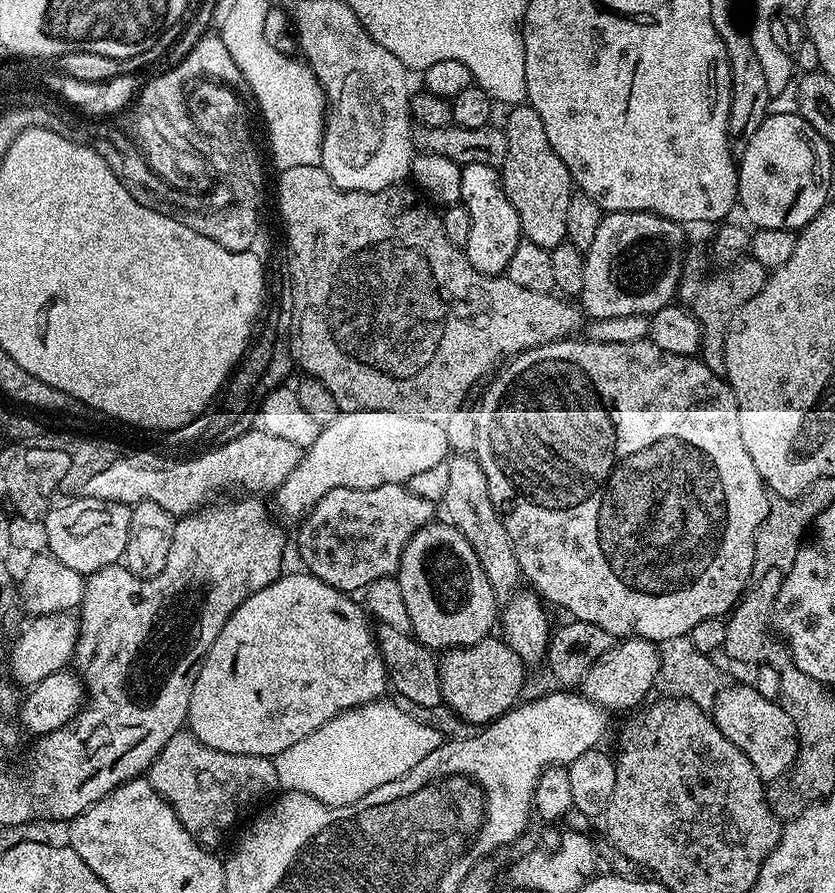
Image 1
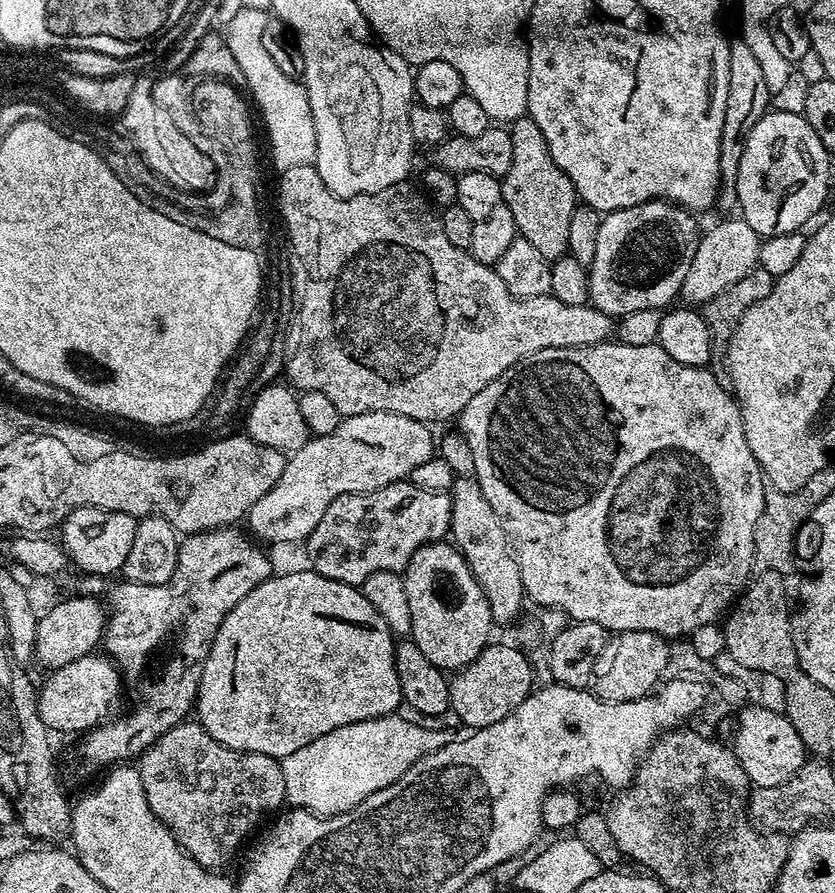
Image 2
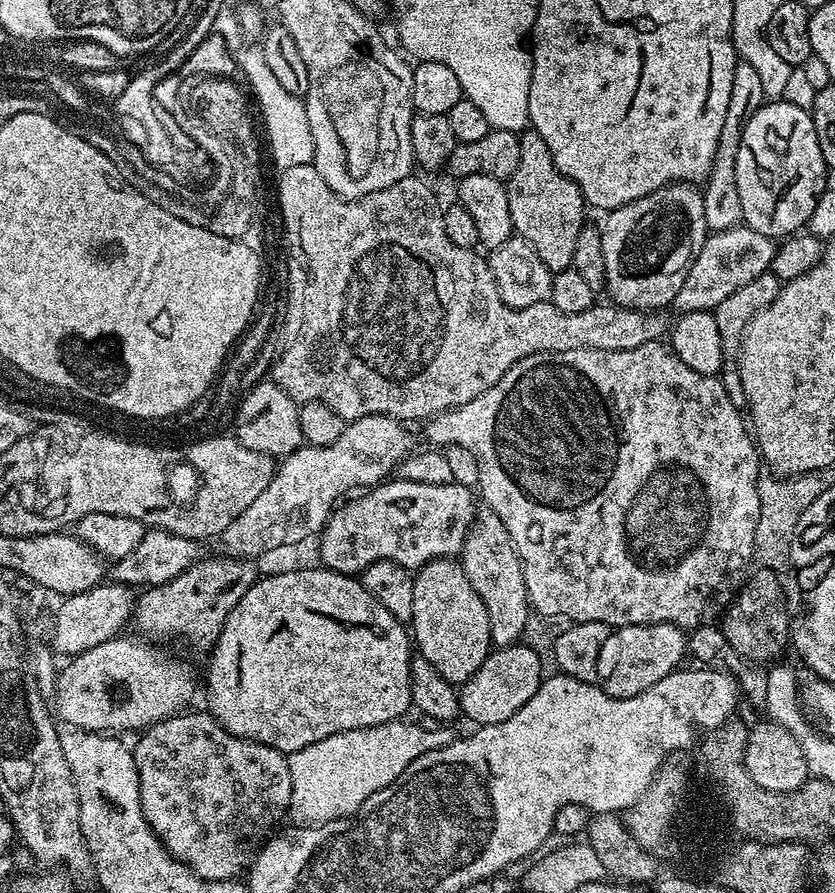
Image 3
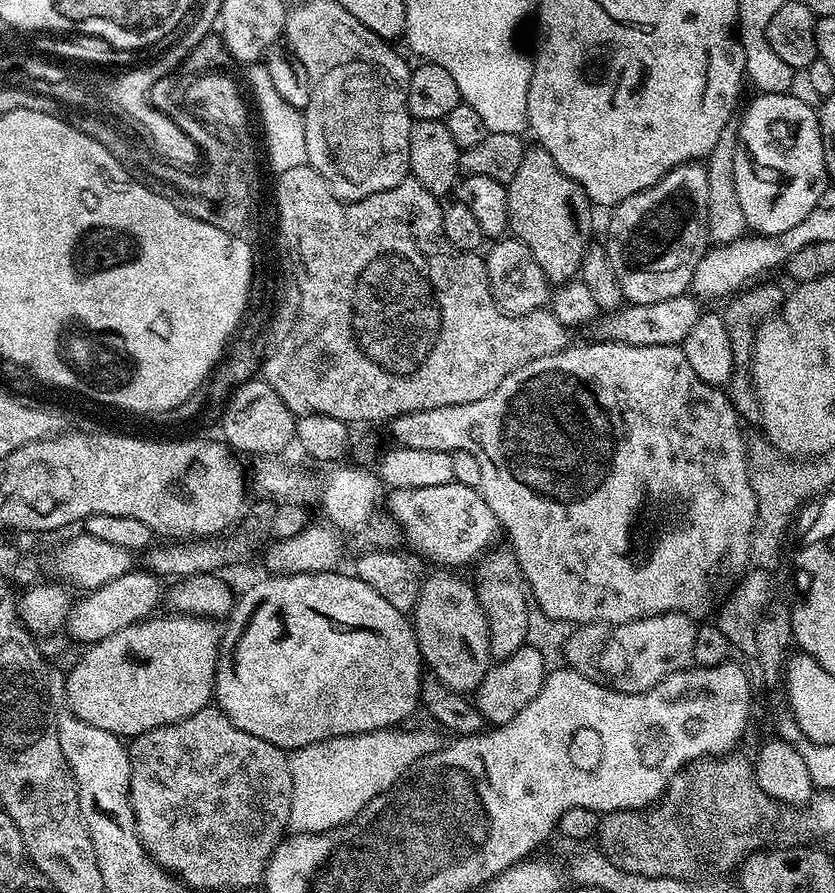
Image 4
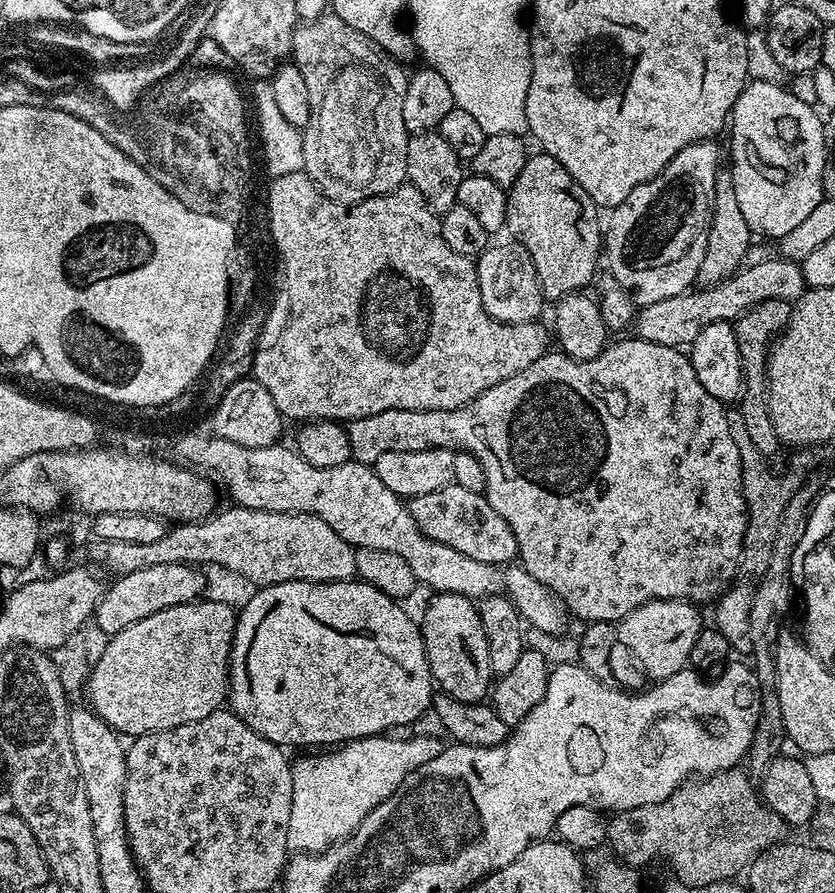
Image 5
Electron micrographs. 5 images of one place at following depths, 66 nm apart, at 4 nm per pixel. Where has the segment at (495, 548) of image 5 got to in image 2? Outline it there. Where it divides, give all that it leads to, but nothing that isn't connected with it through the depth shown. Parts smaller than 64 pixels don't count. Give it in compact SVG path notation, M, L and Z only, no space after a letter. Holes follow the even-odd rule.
M407 479L384 486L372 493L346 493L330 502L326 514L319 519L318 526L306 539L308 560L311 571L322 574L326 578L334 578L334 582L346 582L363 586L370 574L378 574L378 570L390 570L403 573L412 555L423 544L435 544L449 535L452 526L452 497L448 492L431 492L414 486Z

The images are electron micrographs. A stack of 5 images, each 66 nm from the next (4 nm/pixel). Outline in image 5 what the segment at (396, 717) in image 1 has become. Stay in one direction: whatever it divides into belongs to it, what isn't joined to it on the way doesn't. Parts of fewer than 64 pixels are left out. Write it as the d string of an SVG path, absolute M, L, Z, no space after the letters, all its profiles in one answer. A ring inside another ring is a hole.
M381 734L367 736L361 740L349 740L346 744L324 750L321 756L304 756L301 760L293 759L292 781L294 782L294 798L290 806L290 830L288 831L288 846L293 853L324 852L332 844L346 839L357 826L390 794L402 786L402 782L418 766L426 766L433 758L438 758L442 747L441 741L435 736L419 736L408 734L403 740L400 734Z

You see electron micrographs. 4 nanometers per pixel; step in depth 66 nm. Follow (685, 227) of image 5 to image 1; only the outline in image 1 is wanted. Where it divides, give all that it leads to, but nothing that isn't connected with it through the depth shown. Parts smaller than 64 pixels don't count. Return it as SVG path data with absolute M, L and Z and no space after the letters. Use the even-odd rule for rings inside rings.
M609 212L594 233L594 242L584 253L582 290L578 304L591 319L619 318L623 315L651 317L662 306L673 303L680 286L686 259L685 229L676 221L653 212Z

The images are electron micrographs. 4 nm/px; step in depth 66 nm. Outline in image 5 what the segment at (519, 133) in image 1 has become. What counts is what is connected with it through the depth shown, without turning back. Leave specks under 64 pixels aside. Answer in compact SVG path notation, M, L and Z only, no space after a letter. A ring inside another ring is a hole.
M543 150L529 155L526 166L522 166L522 174L514 178L514 182L506 190L506 232L515 243L521 244L534 261L534 270L538 270L538 282L544 291L545 301L555 302L566 294L587 289L595 281L598 269L602 264L602 216L598 205L570 178L566 166L558 162Z

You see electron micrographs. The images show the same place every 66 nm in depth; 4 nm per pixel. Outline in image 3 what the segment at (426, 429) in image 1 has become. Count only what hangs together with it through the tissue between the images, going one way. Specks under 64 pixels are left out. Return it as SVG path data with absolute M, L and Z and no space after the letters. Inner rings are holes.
M367 415L349 421L341 437L330 446L304 444L283 457L270 485L250 502L250 506L220 537L225 553L239 559L255 560L280 549L285 543L298 544L317 537L342 498L341 494L383 483L401 461L415 451L414 438L405 428L395 417Z

